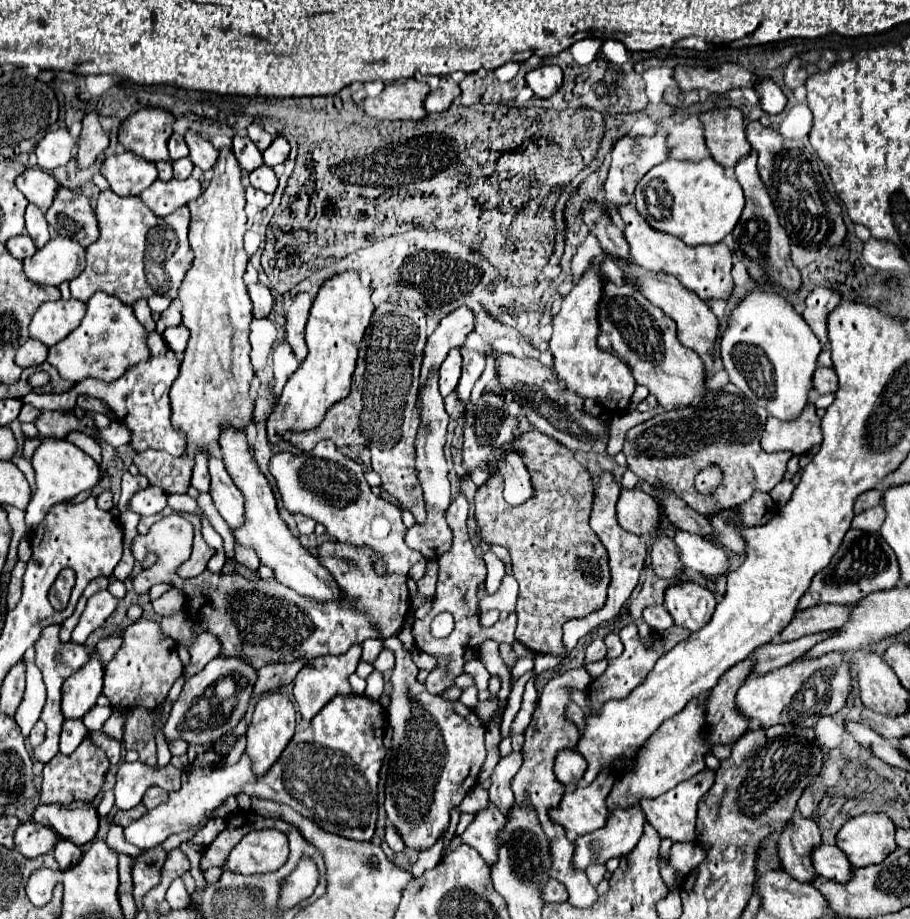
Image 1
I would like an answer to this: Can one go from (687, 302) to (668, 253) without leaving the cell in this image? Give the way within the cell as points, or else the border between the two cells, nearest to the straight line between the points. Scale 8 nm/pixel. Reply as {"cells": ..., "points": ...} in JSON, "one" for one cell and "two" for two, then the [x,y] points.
{"cells":"two","points":[[631,259],[639,267],[647,271],[676,277],[687,289],[690,289],[703,301],[707,302]]}

